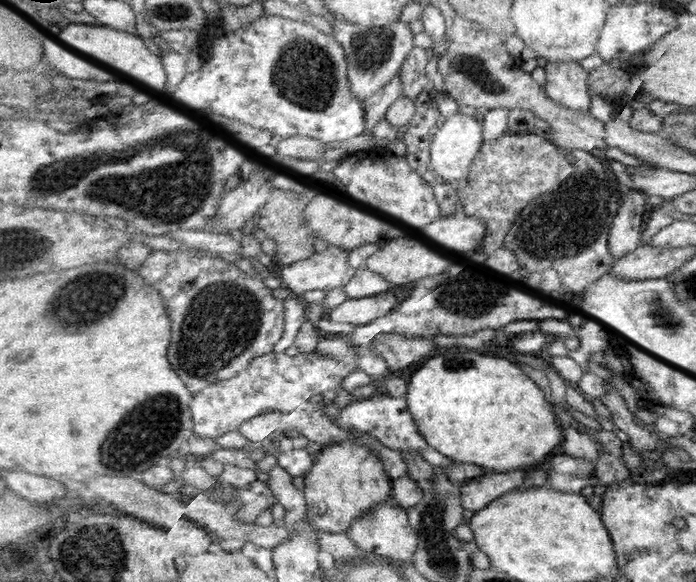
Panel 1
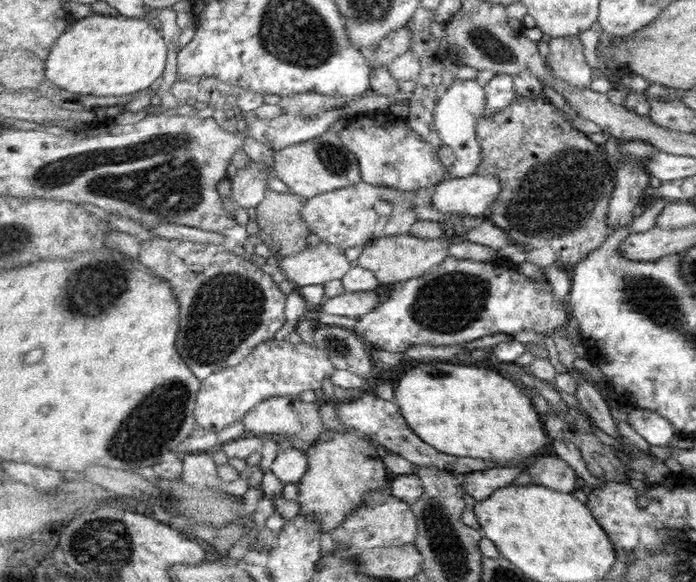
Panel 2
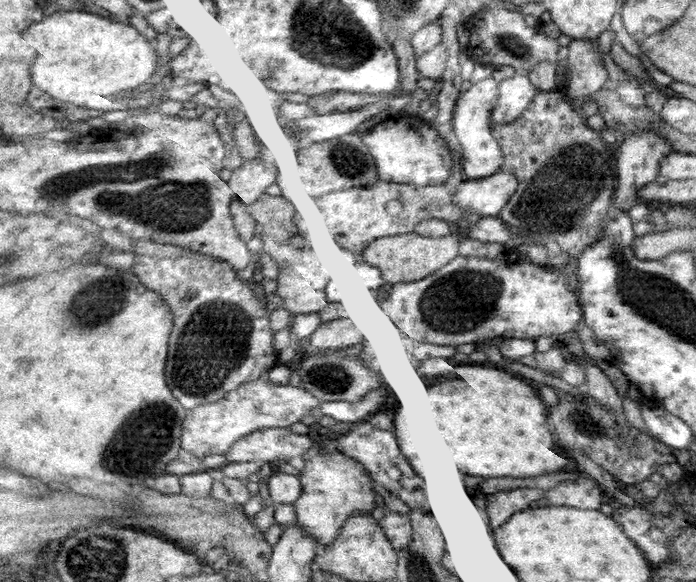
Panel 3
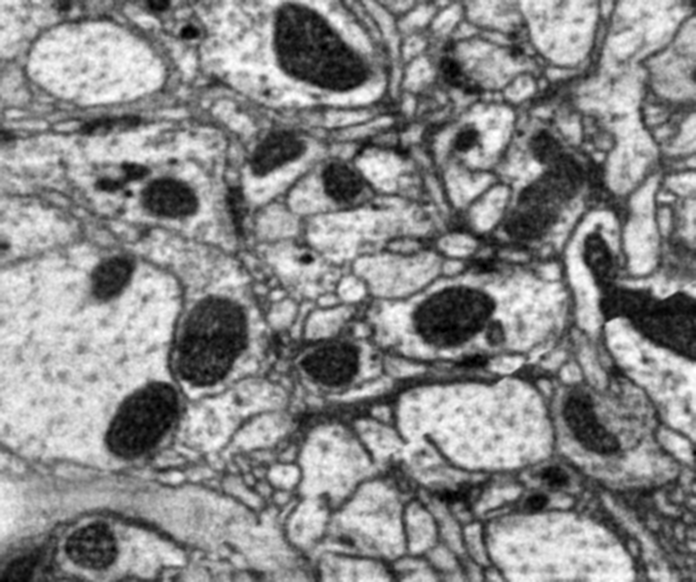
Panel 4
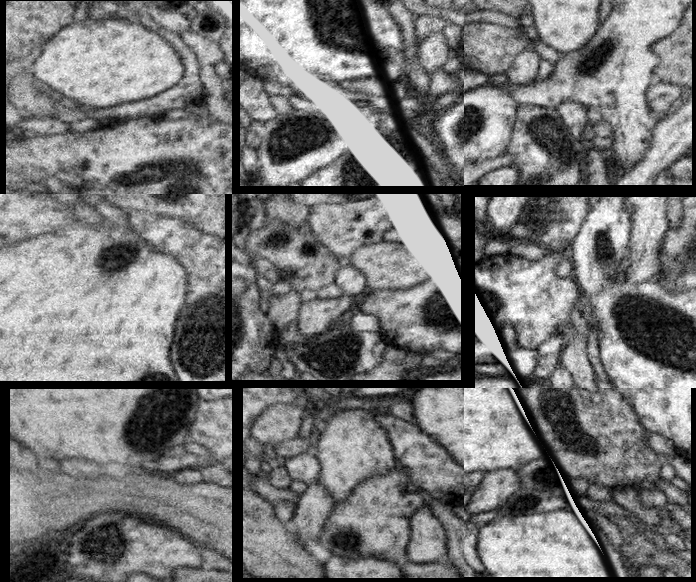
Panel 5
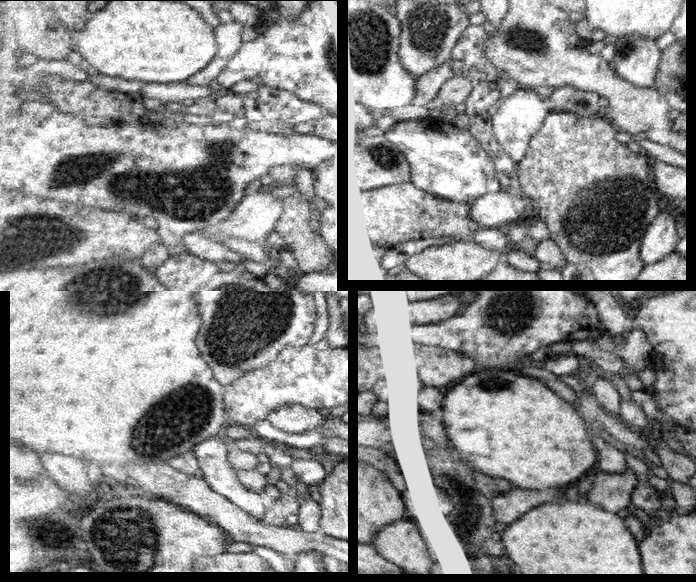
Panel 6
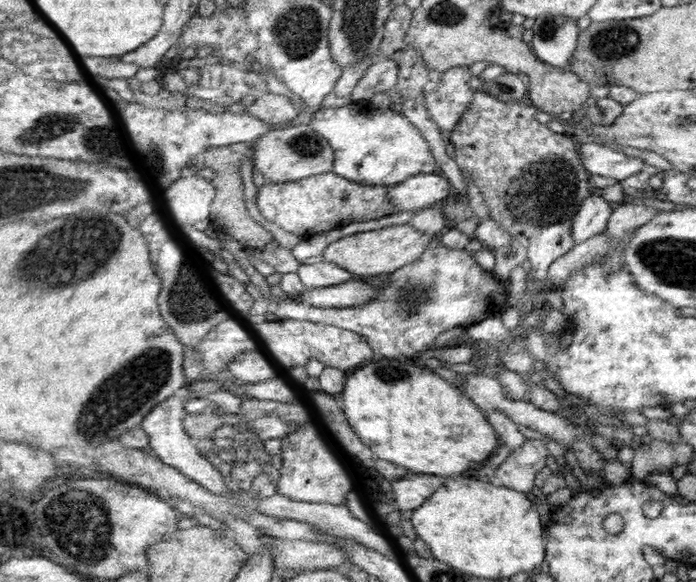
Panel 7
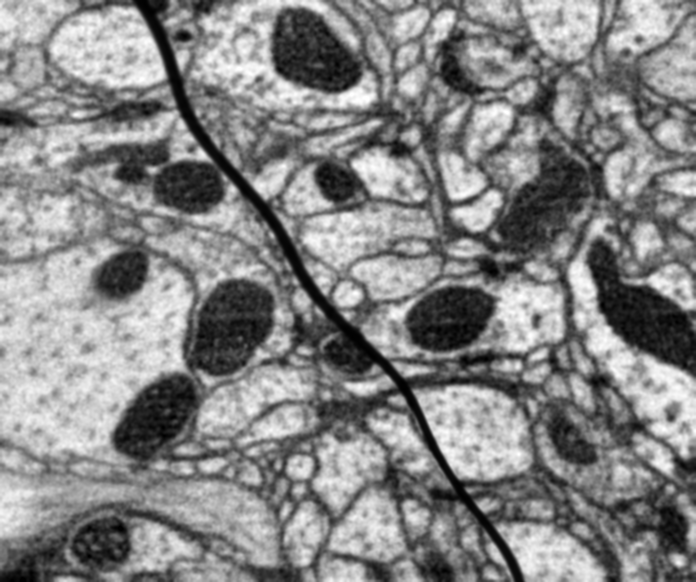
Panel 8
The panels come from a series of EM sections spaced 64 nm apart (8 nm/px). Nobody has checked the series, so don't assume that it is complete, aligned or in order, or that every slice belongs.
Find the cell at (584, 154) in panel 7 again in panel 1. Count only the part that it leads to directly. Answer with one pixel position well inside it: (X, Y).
(655, 181)

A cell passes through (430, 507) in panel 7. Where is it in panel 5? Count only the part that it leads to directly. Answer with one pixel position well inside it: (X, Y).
(567, 566)

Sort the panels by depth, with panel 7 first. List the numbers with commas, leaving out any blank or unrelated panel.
7, 6, 1, 2, 3, 8, 4, 5

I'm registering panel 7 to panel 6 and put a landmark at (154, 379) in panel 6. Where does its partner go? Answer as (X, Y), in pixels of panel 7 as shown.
(108, 348)

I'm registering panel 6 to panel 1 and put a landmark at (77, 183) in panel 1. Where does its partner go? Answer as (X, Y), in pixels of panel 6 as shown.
(103, 175)

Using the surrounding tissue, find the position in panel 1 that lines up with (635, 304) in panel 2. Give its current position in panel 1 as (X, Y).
(645, 320)

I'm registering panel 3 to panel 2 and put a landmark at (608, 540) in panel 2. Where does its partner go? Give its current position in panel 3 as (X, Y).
(635, 555)

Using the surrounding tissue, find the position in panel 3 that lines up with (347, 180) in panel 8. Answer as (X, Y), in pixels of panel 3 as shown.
(362, 160)

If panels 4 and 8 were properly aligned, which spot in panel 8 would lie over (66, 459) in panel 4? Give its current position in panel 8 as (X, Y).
(78, 452)

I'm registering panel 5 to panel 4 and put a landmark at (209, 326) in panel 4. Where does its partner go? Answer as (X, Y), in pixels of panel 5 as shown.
(206, 318)

